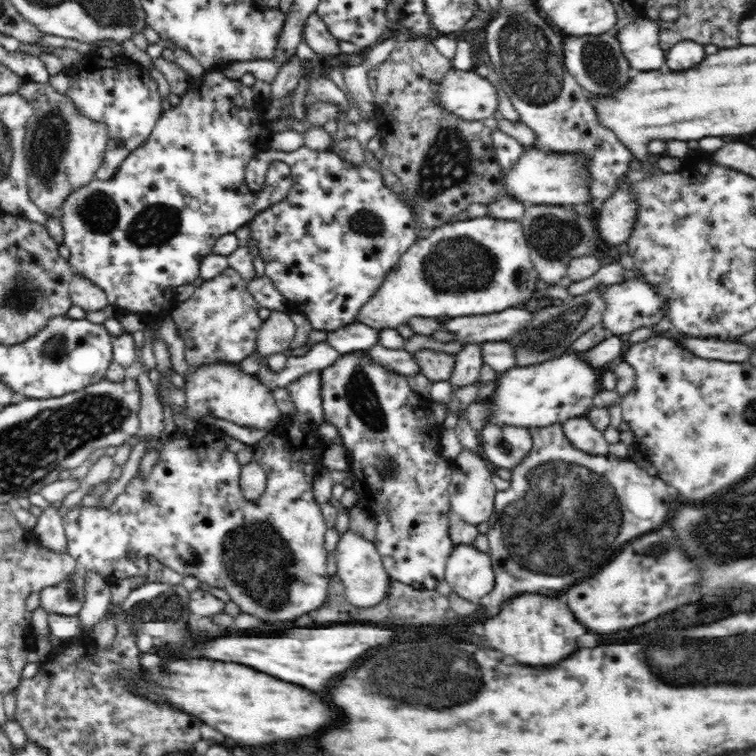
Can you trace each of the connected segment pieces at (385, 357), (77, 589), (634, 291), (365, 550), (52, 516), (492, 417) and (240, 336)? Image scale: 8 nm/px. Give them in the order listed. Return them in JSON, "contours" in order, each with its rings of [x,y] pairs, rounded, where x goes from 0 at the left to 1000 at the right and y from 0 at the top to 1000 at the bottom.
{"contours":[[[[501,454],[492,462],[484,464],[483,468],[484,472],[487,472],[489,478],[495,478],[497,483],[503,483],[503,485],[508,485],[516,491],[526,492],[537,500],[557,493],[550,475],[536,462],[516,463],[516,460],[508,460],[508,458],[504,458]]],[[[103,750],[82,771],[58,778],[53,783],[54,803],[63,811],[85,815],[103,813],[112,796],[111,759]]],[[[844,366],[799,380],[796,393],[802,398],[802,410],[795,431],[808,443],[823,444],[849,433],[862,434],[882,418],[881,396],[870,388],[870,382],[865,377],[854,374]]],[[[460,700],[451,706],[442,733],[446,745],[444,761],[455,771],[454,791],[458,798],[481,804],[503,799],[511,791],[516,763],[493,717]]],[[[67,668],[54,677],[50,690],[44,700],[50,714],[58,724],[71,726],[74,731],[87,731],[89,712],[86,708],[83,676]]],[[[749,467],[738,474],[698,484],[679,485],[660,496],[659,512],[648,525],[651,538],[643,558],[656,562],[721,565],[776,548],[783,526],[795,516],[796,492],[780,485],[769,467]]],[[[302,352],[294,362],[261,378],[250,396],[233,399],[226,407],[228,422],[245,454],[245,476],[251,488],[259,489],[267,481],[283,479],[316,483],[339,466],[348,425],[341,418],[344,403],[333,394],[325,373],[324,368]]]]}

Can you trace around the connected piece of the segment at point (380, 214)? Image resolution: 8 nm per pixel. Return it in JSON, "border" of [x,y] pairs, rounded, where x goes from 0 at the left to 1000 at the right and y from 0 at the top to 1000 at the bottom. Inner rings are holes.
{"border":[[[405,192],[384,201],[354,197],[340,202],[328,213],[324,225],[327,249],[344,254],[354,222],[366,216],[384,221],[385,250],[376,265],[357,270],[357,275],[339,283],[329,295],[331,316],[339,320],[351,362],[378,397],[407,399],[407,410],[413,405],[418,407],[418,418],[406,421],[414,437],[435,440],[470,427],[476,407],[497,389],[508,368],[553,316],[554,302],[545,274],[508,243],[503,226],[489,222],[481,213],[468,218],[438,198],[413,198]]]}

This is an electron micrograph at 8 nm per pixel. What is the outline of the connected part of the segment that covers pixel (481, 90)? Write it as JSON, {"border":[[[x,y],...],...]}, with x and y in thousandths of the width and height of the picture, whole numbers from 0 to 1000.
{"border":[[[595,90],[582,106],[579,116],[579,136],[601,153],[615,159],[640,160],[656,155],[659,149],[659,122],[651,112],[651,106],[632,99],[628,93],[615,94]]]}

